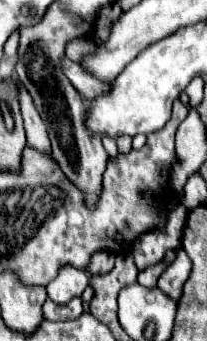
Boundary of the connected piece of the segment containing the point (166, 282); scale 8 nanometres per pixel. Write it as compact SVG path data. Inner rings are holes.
M177 248L177 256L175 260L167 266L167 270L159 276L157 286L167 292L167 296L171 296L173 300L179 298L181 286L185 284L185 280L189 278L191 272L191 258L187 256L187 252L183 248Z

